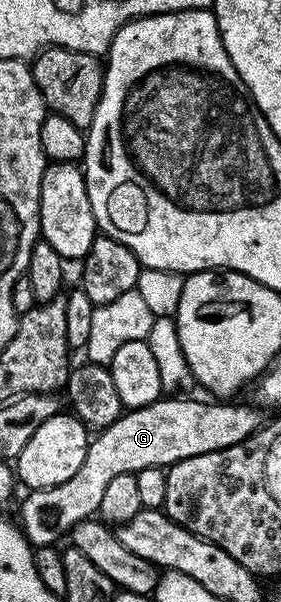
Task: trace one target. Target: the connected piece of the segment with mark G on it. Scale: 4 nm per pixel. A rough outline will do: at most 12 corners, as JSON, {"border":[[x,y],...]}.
{"border":[[163,397],[89,440],[84,465],[29,492],[31,547],[97,516],[114,478],[228,449],[253,402]]}

